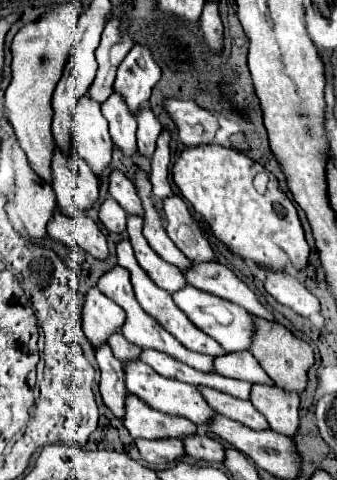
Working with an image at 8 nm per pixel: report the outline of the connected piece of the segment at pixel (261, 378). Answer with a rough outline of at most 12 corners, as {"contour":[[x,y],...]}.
{"contour":[[251,352],[215,358],[215,372],[273,384]]}

